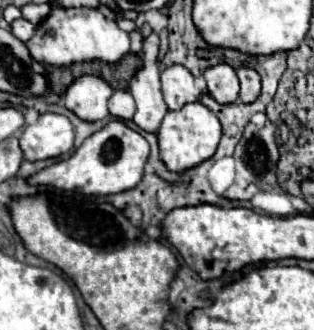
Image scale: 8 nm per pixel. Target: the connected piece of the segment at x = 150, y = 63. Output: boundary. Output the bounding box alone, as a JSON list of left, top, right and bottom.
[130,33,168,133]

